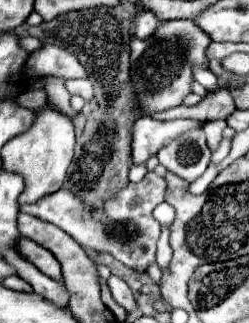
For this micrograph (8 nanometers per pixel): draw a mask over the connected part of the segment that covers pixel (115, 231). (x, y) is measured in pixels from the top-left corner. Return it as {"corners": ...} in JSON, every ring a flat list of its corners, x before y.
{"corners":[[149,171,139,183,127,183,111,199,103,201,101,207,89,207,69,189,61,189,53,195,39,199,37,203,23,205,21,211,35,215,43,221,55,223,67,231,81,247,109,253,123,265,145,273,155,263,155,245,159,239,159,223,153,217,153,209,165,197,165,179,155,171]]}

